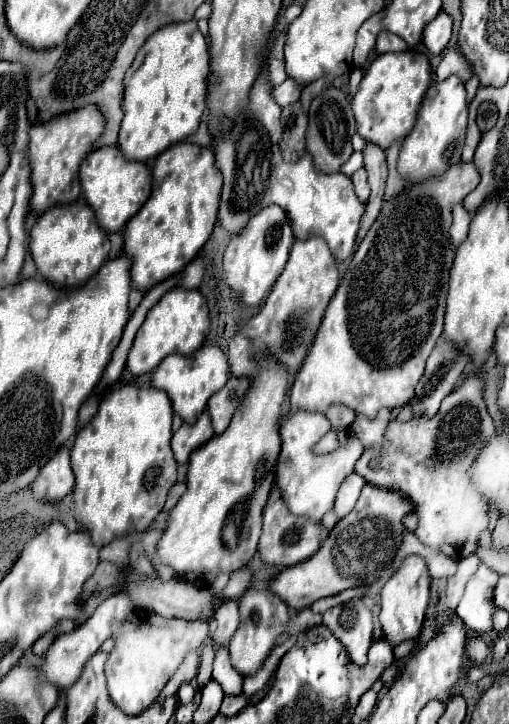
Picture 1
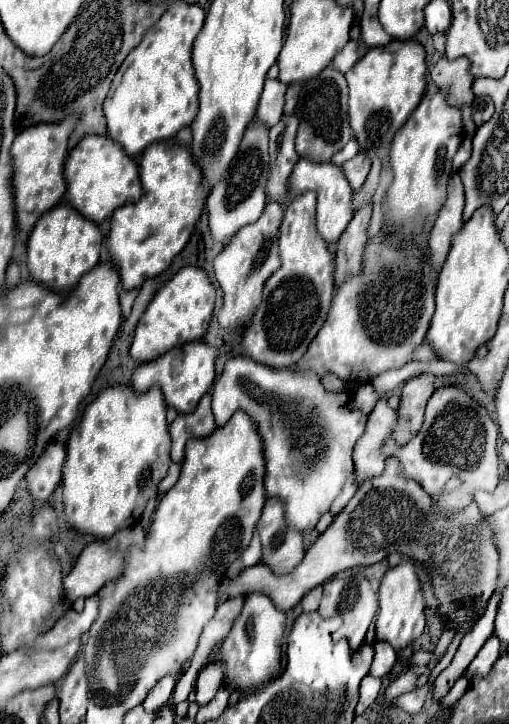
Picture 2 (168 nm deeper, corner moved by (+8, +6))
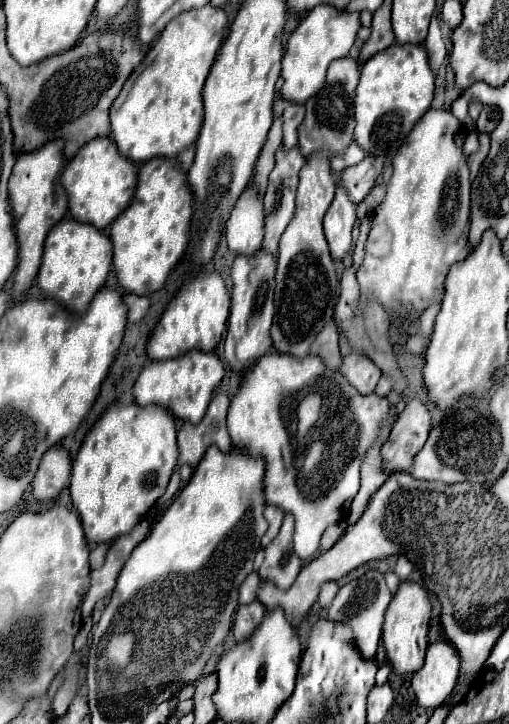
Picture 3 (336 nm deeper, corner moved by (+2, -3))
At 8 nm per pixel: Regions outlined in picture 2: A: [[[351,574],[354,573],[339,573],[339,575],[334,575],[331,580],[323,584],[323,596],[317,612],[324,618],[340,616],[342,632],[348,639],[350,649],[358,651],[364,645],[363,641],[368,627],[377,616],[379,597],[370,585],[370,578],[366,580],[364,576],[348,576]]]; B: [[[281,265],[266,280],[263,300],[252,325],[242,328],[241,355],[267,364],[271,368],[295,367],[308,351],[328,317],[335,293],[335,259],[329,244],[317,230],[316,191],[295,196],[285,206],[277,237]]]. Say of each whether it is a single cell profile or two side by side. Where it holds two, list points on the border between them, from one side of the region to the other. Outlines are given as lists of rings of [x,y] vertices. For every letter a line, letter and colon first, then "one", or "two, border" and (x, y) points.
A: one
B: one

